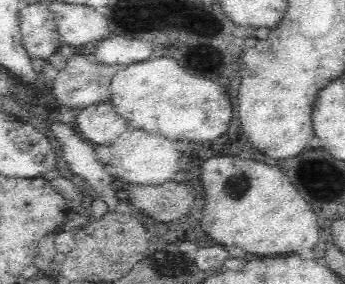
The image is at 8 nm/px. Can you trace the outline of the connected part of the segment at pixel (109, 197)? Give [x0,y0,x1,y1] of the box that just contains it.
[49,122,121,208]

